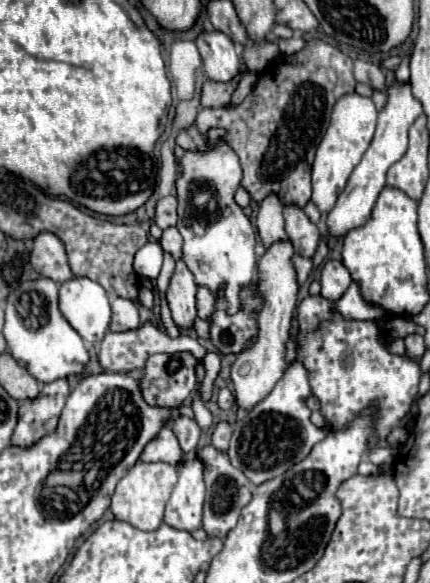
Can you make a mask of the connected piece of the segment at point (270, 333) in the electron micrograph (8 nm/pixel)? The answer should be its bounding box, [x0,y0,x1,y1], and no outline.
[231,242,299,410]

